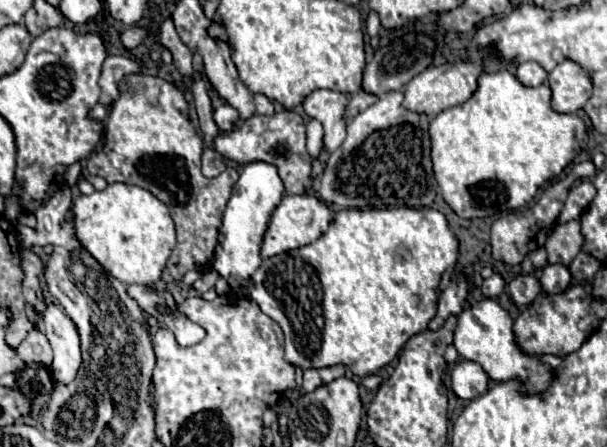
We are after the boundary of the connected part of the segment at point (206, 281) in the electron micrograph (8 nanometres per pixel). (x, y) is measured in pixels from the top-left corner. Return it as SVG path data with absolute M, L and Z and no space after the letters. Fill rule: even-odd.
M209 270L209 272L203 272L201 274L201 278L193 284L193 288L199 292L199 294L203 294L203 292L207 292L207 290L211 290L213 286L215 286L215 280L219 278L219 274L215 272L215 270Z

